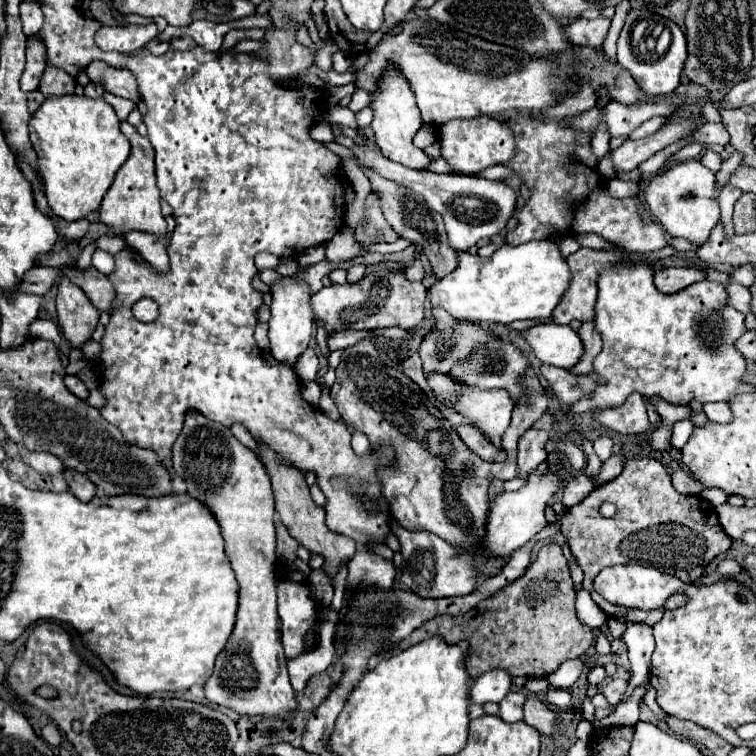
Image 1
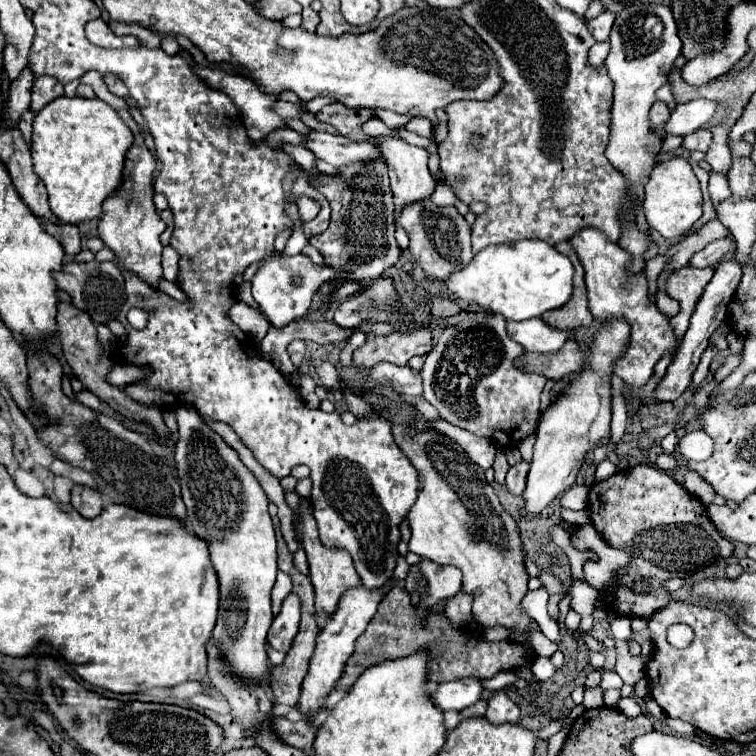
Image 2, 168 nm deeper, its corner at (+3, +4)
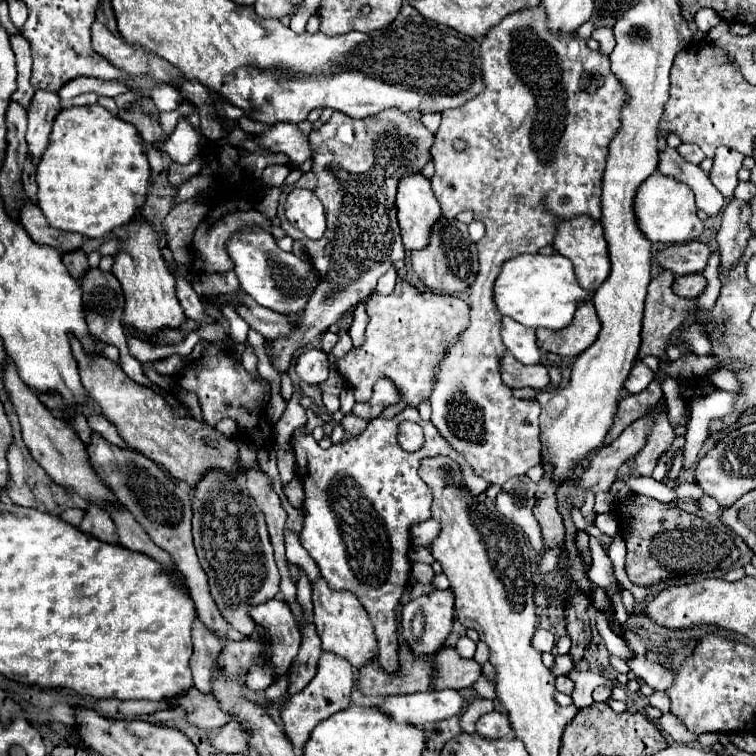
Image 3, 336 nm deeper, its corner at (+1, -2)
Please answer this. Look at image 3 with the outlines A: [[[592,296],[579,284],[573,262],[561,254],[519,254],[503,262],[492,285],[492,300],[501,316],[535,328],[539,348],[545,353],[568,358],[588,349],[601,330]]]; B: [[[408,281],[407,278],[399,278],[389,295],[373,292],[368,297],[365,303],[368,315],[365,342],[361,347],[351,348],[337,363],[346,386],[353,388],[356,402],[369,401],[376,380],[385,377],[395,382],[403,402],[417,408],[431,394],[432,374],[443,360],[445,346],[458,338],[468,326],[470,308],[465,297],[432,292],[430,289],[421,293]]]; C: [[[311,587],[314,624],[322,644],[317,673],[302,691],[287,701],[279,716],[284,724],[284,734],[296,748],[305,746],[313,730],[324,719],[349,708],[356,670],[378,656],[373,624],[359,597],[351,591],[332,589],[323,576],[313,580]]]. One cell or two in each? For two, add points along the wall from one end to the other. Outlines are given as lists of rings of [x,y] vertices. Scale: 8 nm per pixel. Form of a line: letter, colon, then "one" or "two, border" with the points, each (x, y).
A: two, border (591, 300), (580, 300), (576, 305), (572, 318), (564, 327), (538, 327), (536, 329)
B: one
C: two, border (322, 650), (328, 650), (343, 656), (356, 669)

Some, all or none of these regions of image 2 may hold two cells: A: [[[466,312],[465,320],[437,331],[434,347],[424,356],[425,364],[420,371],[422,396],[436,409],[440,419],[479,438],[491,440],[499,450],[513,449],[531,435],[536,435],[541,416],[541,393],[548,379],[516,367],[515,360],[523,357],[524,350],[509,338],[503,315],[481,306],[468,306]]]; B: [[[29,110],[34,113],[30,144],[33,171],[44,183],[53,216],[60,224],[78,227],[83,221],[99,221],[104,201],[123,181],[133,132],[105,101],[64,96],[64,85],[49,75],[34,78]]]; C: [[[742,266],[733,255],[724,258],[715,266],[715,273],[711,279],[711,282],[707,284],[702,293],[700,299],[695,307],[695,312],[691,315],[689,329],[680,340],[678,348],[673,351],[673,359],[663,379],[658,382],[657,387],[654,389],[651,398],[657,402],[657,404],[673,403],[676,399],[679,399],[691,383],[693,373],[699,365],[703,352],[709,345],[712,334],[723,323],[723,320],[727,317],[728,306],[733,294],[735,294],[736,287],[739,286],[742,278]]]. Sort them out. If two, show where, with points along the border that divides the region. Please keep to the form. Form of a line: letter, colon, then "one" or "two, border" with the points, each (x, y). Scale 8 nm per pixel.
A: one
B: two, border (63, 96), (54, 98), (34, 114)
C: one

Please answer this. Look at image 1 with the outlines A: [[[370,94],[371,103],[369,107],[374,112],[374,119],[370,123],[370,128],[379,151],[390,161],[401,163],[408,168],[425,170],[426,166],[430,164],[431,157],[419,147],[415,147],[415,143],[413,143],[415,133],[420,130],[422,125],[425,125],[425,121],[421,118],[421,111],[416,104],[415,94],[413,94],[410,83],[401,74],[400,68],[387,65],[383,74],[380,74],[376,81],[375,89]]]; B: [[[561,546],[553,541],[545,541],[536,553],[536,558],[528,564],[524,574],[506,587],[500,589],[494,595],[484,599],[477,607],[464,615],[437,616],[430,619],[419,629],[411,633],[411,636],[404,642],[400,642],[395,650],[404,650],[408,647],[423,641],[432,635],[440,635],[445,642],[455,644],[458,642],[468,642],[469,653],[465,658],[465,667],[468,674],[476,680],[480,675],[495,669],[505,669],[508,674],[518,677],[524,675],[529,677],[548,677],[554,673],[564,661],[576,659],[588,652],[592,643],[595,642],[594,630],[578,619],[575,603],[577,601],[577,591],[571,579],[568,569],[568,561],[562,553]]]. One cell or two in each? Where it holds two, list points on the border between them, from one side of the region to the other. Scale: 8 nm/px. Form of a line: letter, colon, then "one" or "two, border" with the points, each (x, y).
A: one
B: one

